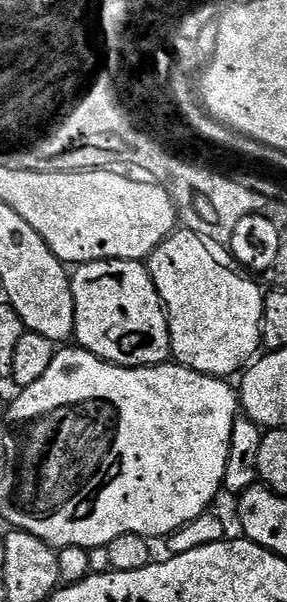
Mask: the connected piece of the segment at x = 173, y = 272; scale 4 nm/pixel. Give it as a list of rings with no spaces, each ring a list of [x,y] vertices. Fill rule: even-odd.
[[[177,230],[152,251],[152,255],[146,261],[146,267],[158,290],[160,301],[164,303],[164,310],[168,313],[171,359],[183,368],[207,376],[232,378],[236,371],[239,373],[261,351],[260,327],[265,293],[255,280],[245,278],[239,271],[231,267],[228,269],[222,261],[216,260],[211,250],[213,251],[198,233]]]

